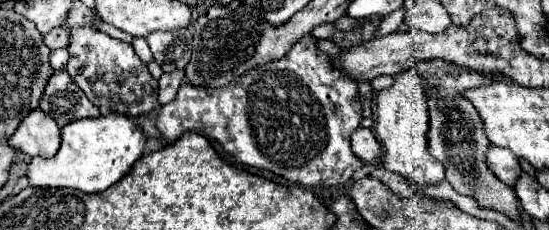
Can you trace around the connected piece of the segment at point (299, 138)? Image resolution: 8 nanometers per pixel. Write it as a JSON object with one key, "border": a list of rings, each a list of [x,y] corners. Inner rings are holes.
{"border":[[[305,35],[291,47],[291,51],[283,59],[261,65],[227,87],[199,89],[181,85],[177,97],[171,103],[161,105],[155,127],[165,141],[175,141],[185,131],[201,133],[221,143],[223,149],[243,165],[273,171],[305,187],[341,185],[365,165],[359,157],[353,155],[349,145],[349,135],[361,125],[363,115],[357,83],[331,69],[327,57],[327,53],[315,47],[315,39],[311,35]]]}

